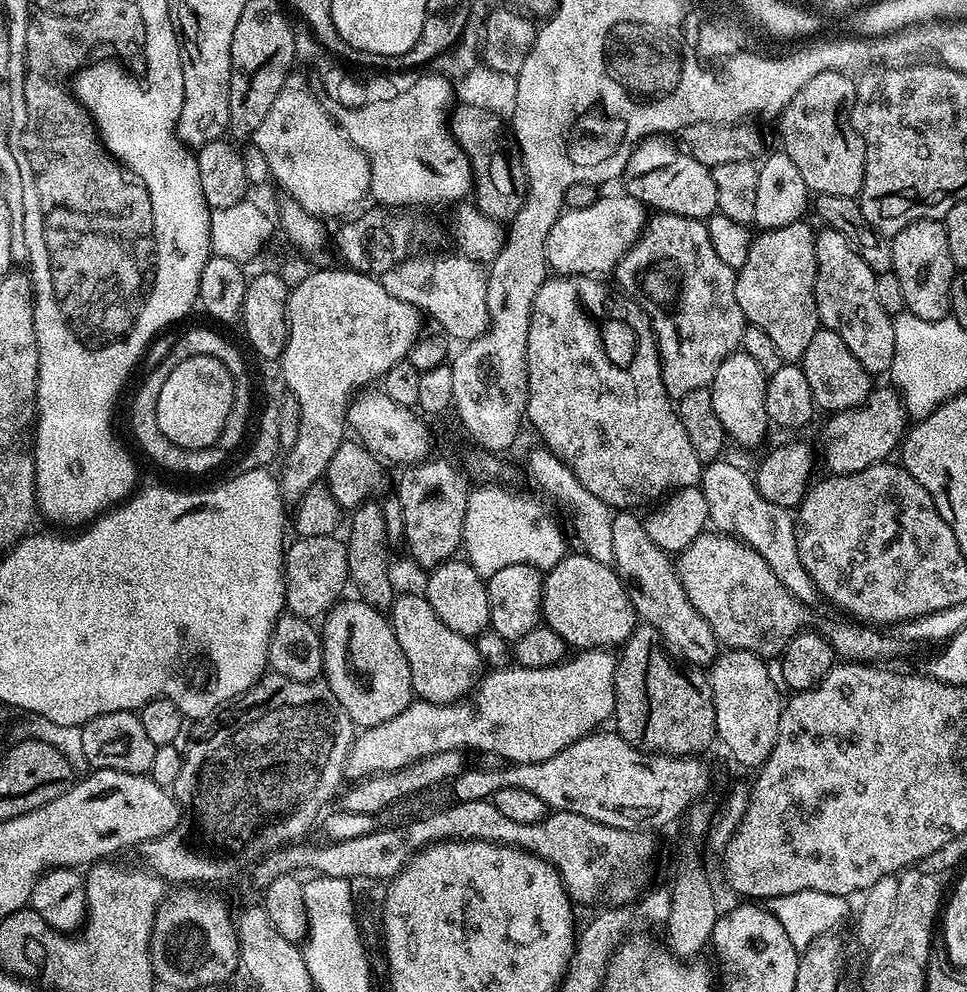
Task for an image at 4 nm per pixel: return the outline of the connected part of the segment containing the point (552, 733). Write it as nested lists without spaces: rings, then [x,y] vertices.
[[[604,648],[580,650],[572,654],[576,656],[569,655],[552,668],[507,666],[499,670],[489,671],[463,700],[458,700],[455,704],[435,704],[429,700],[413,699],[412,704],[406,706],[406,710],[402,710],[402,714],[397,714],[395,718],[390,718],[390,722],[382,722],[373,728],[363,729],[363,731],[353,739],[352,749],[348,752],[348,761],[344,764],[345,773],[347,773],[349,777],[359,778],[361,776],[372,776],[376,772],[393,772],[394,770],[404,768],[406,765],[414,763],[415,760],[426,758],[430,754],[442,754],[442,750],[469,750],[468,748],[473,748],[476,754],[486,752],[498,754],[505,762],[514,764],[529,764],[530,762],[542,762],[546,758],[554,758],[554,754],[566,750],[566,746],[570,746],[575,740],[581,740],[583,736],[597,731],[597,729],[603,725],[600,724],[603,720],[611,721],[613,719],[616,711],[616,666],[618,660],[615,655],[611,656],[608,652],[611,651],[605,650]]]

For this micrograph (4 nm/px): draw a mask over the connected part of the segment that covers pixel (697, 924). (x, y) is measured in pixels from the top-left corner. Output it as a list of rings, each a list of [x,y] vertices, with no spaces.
[[[688,844],[676,856],[676,877],[670,883],[670,918],[666,922],[668,928],[667,951],[681,962],[691,961],[703,948],[709,947],[712,931],[716,925],[718,909],[716,909],[716,892],[700,865],[700,852],[694,845]]]

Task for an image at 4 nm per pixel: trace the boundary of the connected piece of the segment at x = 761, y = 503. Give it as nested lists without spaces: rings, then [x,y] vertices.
[[[727,458],[714,460],[703,465],[698,485],[706,498],[708,519],[713,529],[726,536],[735,536],[766,558],[766,566],[774,570],[778,582],[794,598],[803,604],[815,606],[821,603],[820,592],[814,586],[810,574],[806,574],[806,566],[802,566],[802,558],[798,558],[798,542],[796,541],[796,522],[793,513],[782,506],[774,506],[774,502],[766,502],[758,494],[755,481],[736,464],[731,464]]]

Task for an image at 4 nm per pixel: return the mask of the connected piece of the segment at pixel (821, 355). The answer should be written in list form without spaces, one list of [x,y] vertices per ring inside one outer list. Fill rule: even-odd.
[[[821,326],[798,363],[806,374],[810,394],[821,413],[833,414],[857,408],[866,402],[874,389],[873,377],[862,366],[862,362],[850,354],[850,346],[846,346],[846,342],[842,342],[842,338],[838,338],[838,334],[829,328]]]

